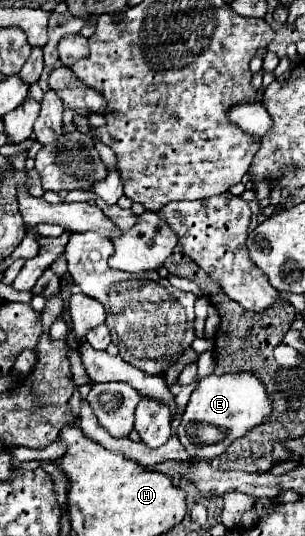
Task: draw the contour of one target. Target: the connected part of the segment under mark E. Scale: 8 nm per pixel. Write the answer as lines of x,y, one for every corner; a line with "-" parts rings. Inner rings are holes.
251,373
221,375
221,377
209,375
205,379
201,379
197,389
191,393
191,399
189,399
185,413
181,417
181,423
177,427
177,437
179,437
181,445
189,451
191,457
213,459
213,457
225,453
225,449
235,439
243,437
249,429
265,423
265,419
269,417
269,411
271,411
269,395
259,377
255,377
-
201,427
215,427
219,433
223,433
223,437
215,443
207,443
207,441
203,441
203,435
199,431

